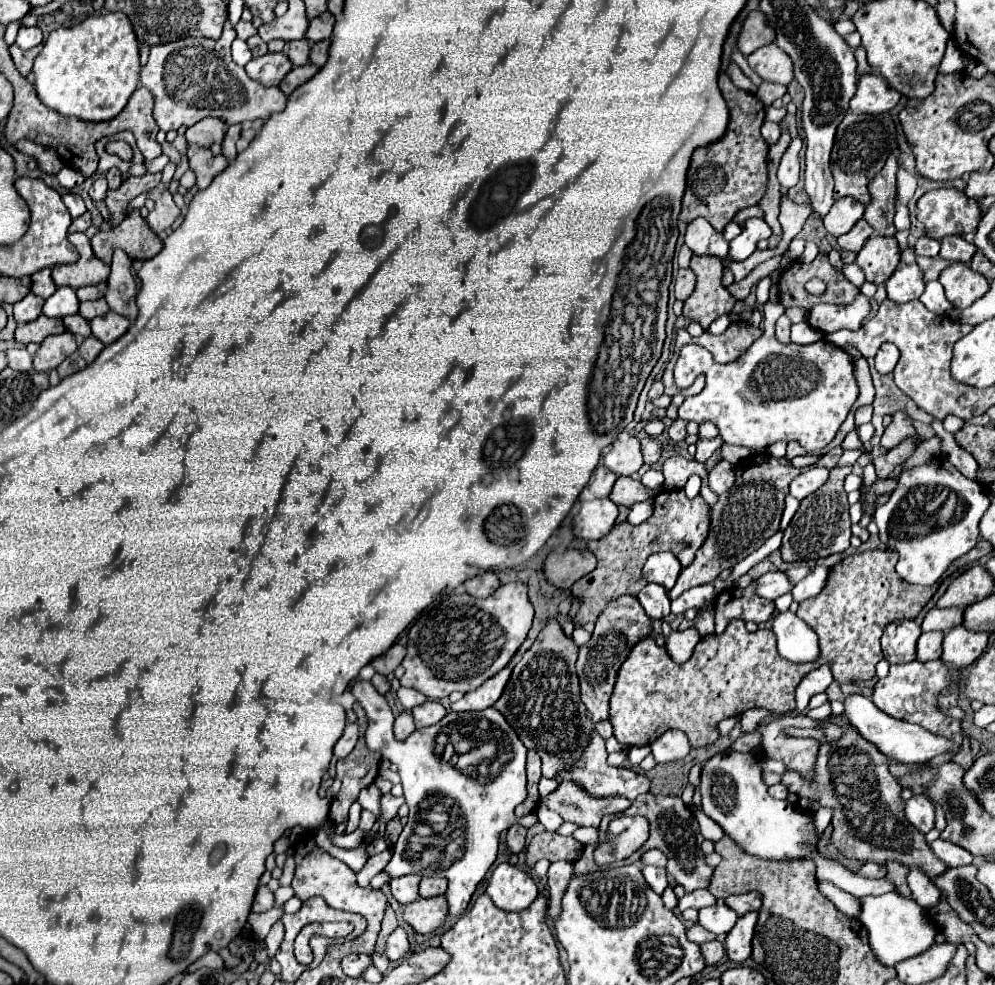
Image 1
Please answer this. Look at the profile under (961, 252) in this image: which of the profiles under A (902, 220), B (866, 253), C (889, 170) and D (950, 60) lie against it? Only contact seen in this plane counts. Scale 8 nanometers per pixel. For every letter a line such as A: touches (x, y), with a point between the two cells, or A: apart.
A: apart
B: apart
C: apart
D: apart

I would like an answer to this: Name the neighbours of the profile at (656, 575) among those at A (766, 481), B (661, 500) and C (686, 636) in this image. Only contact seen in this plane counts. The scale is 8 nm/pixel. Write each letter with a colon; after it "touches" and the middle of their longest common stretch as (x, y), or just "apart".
A: touches (676, 579)
B: touches (657, 552)
C: apart

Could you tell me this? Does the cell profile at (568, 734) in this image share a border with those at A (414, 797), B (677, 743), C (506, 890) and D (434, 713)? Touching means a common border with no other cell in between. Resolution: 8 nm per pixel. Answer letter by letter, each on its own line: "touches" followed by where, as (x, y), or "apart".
A: touches (511, 726)
B: apart
C: apart
D: apart

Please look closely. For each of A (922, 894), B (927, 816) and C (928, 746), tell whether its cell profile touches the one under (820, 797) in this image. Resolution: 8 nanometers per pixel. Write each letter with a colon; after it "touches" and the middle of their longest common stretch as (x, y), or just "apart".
A: touches (922, 870)
B: touches (910, 823)
C: touches (869, 741)

